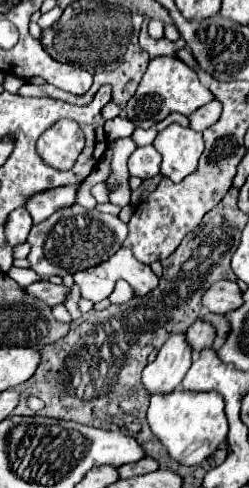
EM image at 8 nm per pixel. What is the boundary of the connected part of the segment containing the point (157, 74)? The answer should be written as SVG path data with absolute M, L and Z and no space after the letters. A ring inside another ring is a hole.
M154 57L124 111L126 111L126 117L136 127L150 129L150 127L154 127L154 123L160 123L172 111L190 115L196 109L200 109L202 105L210 103L212 99L214 99L214 95L200 83L196 71L190 69L184 61L180 61L178 57Z

